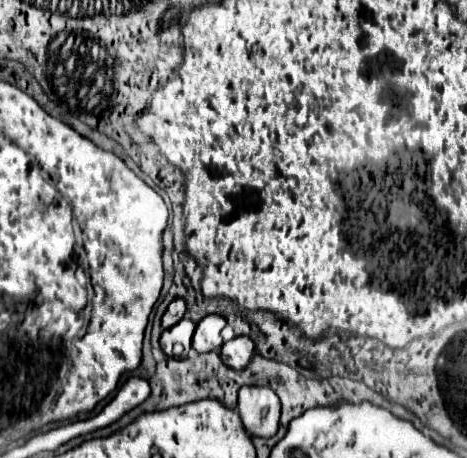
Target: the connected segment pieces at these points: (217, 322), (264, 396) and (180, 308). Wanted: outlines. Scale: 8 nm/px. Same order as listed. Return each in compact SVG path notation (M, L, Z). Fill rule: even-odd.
M208 314L196 324L196 332L192 336L192 348L198 352L210 352L222 346L222 328L226 326L226 320L218 314Z
M242 386L238 392L238 412L250 436L272 438L278 432L280 400L270 386Z
M176 298L176 300L166 308L166 312L164 312L164 316L162 316L162 328L172 328L174 324L178 324L178 322L182 320L184 312L186 312L184 300L182 300L182 298Z

